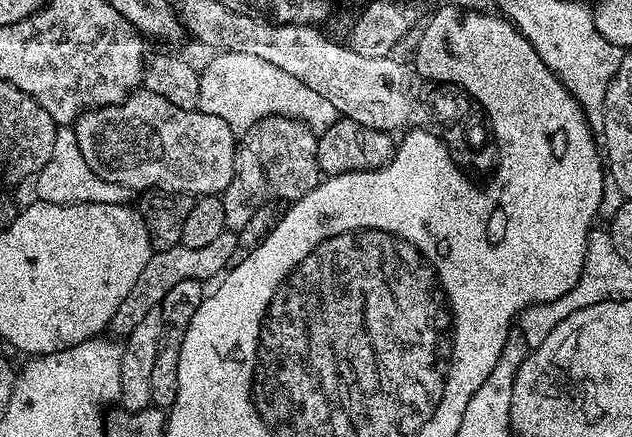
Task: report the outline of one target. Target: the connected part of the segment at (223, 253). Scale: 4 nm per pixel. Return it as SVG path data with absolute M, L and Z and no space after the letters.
M227 232L216 236L216 240L208 244L208 248L188 248L179 244L167 250L151 253L148 264L144 264L144 272L140 272L140 280L136 280L136 284L132 284L132 292L128 292L124 300L120 300L120 308L116 308L116 316L112 316L110 321L109 333L119 336L130 334L132 328L136 328L140 320L144 320L144 316L155 313L161 307L164 296L168 296L169 290L180 284L180 280L202 282L207 280L206 278L217 279L230 266L230 257L236 247L237 233Z

